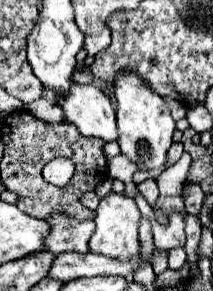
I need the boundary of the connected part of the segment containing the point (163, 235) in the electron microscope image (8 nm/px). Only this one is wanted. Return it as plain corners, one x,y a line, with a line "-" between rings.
141,193
135,195
135,201
137,201
137,207
141,209
141,213
147,215
147,219
153,225
153,239
155,239
157,249
169,251
171,247
185,247
185,217
187,217
185,211
173,211
169,217
169,227
163,227
155,221
151,209
143,211
143,203
147,203
147,201

